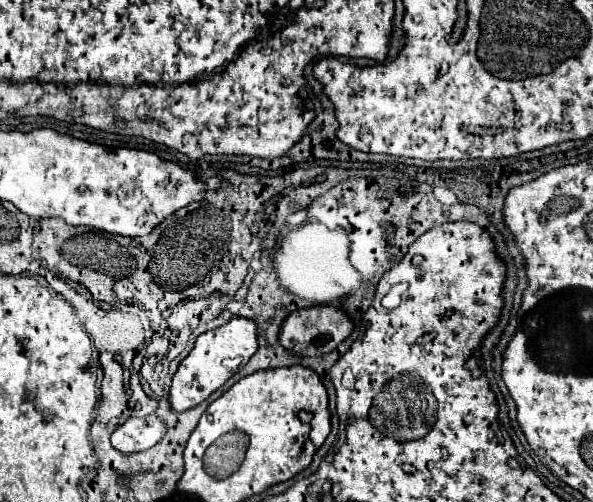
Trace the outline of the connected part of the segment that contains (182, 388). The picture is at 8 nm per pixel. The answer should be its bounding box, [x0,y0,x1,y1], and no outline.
[170,318,258,412]

